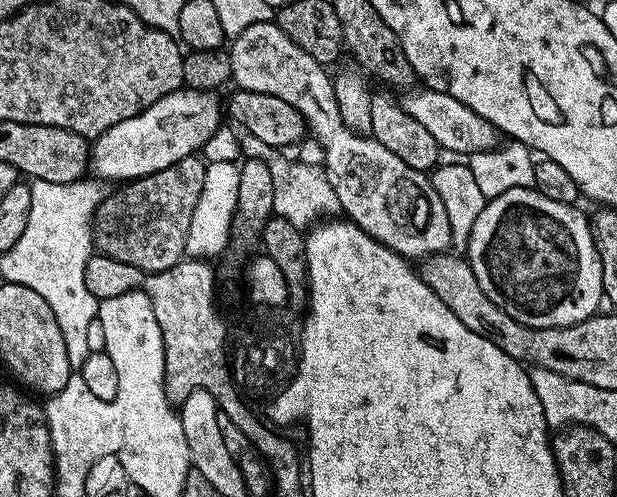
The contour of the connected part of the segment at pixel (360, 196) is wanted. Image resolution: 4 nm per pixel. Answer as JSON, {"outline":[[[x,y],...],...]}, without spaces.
{"outline":[[[265,20],[248,26],[248,30],[237,33],[235,40],[228,44],[230,61],[232,62],[232,81],[241,91],[256,94],[272,94],[272,98],[281,98],[288,106],[296,106],[300,114],[306,118],[308,132],[323,144],[322,156],[328,182],[339,199],[339,206],[345,219],[352,221],[360,230],[364,230],[376,242],[388,246],[400,256],[407,258],[425,258],[445,253],[451,247],[452,230],[448,226],[448,213],[444,211],[444,202],[440,202],[440,194],[432,186],[429,175],[420,170],[412,170],[408,162],[396,158],[392,150],[387,150],[376,142],[369,134],[359,134],[348,130],[344,122],[340,122],[340,110],[336,106],[336,94],[331,73],[316,58],[304,54],[284,30],[280,30],[277,22]]]}

